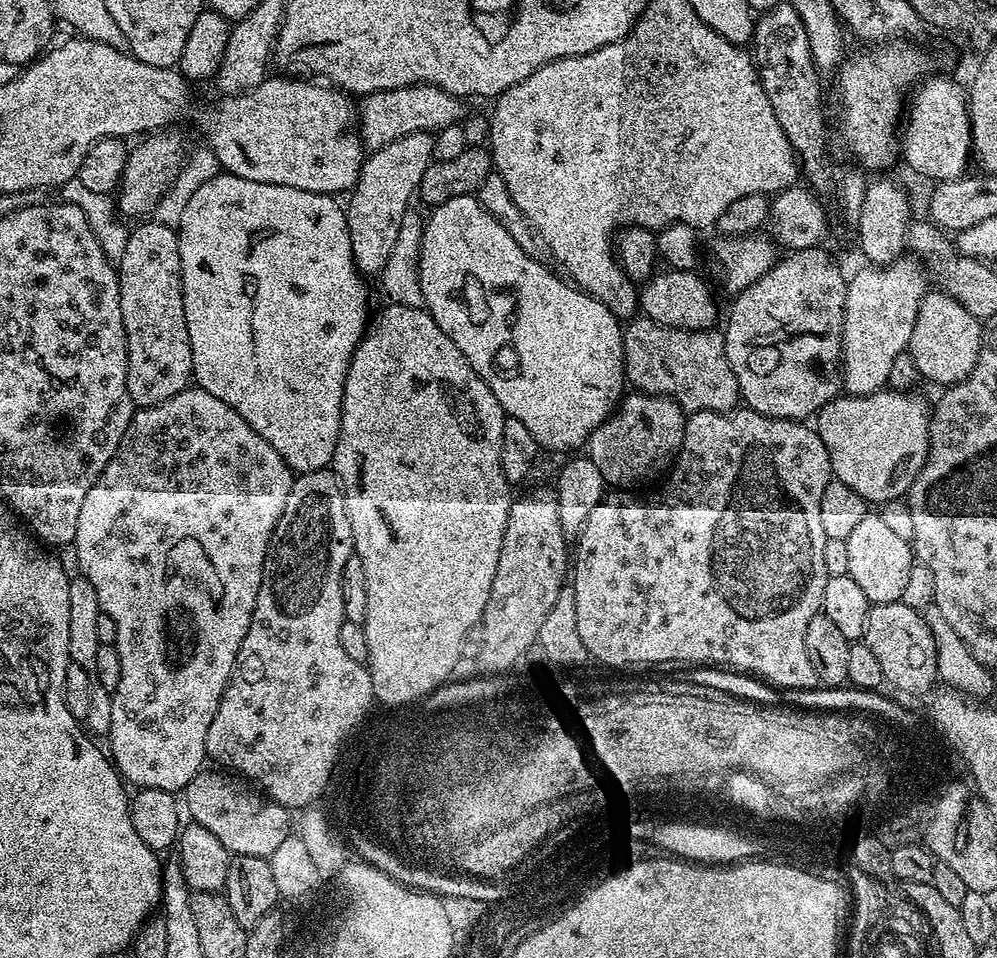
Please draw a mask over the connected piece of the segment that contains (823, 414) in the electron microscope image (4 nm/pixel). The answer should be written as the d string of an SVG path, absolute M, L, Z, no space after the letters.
M881 390L868 396L841 394L826 402L826 406L822 406L814 417L816 433L822 438L830 454L835 479L846 482L850 490L858 490L858 494L862 494L862 498L873 505L883 506L890 500L901 499L928 457L930 404L917 392Z

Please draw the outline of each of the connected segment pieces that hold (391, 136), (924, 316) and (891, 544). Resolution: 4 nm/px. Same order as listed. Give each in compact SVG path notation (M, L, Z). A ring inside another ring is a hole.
M411 84L394 90L378 90L361 95L354 120L363 147L368 150L384 148L396 139L415 132L435 134L441 128L459 124L466 115L465 101L433 84Z
M928 290L920 299L906 351L924 380L933 380L939 386L961 384L970 370L974 370L974 362L978 362L981 335L981 321L970 314L970 310L958 306L958 302L945 292Z
M869 514L858 522L858 527L846 540L846 551L850 561L847 576L858 582L862 594L866 594L869 605L895 604L902 598L902 589L910 579L910 570L914 563L914 553L909 541L894 534L882 522L879 514Z

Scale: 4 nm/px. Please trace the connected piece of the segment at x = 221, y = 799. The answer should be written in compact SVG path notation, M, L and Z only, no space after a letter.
M201 770L184 788L182 804L187 815L189 812L195 823L206 826L210 834L218 834L218 842L222 842L230 854L272 856L290 834L291 811L276 800L265 798L255 787L227 771L208 771Z

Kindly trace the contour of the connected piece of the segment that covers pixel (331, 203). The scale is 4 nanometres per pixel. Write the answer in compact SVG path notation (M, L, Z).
M221 174L210 178L210 182L202 182L202 186L198 186L194 194L190 194L190 202L186 202L186 210L182 210L182 218L178 225L180 281L184 287L186 330L190 334L192 375L195 383L202 390L214 394L214 398L226 402L230 410L242 414L250 430L266 438L266 442L270 442L270 446L278 450L280 457L296 474L328 468L332 463L332 455L340 433L340 411L346 374L354 350L364 336L364 329L370 323L368 288L364 285L366 280L356 268L355 258L352 256L345 209L341 202L339 204L336 200L339 199L323 196L317 192L294 190L294 186L274 186Z

